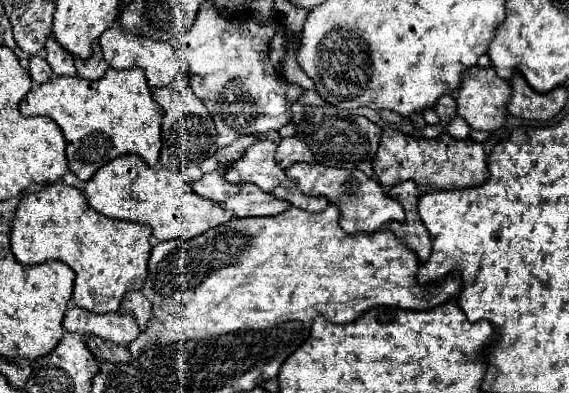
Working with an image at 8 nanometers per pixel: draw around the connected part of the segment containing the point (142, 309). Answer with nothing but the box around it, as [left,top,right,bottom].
[119,290,153,328]

